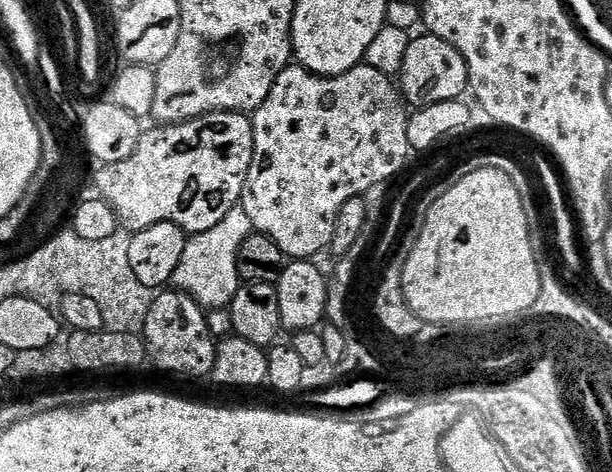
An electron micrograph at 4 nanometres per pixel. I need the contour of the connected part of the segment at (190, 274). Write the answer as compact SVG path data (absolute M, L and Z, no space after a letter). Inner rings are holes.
M237 207L229 211L229 215L225 215L217 227L190 234L185 243L185 255L181 255L181 263L177 263L174 288L188 293L204 310L226 310L241 284L237 271L237 251L241 251L241 243L245 243L252 231L249 215L245 215L243 208Z

